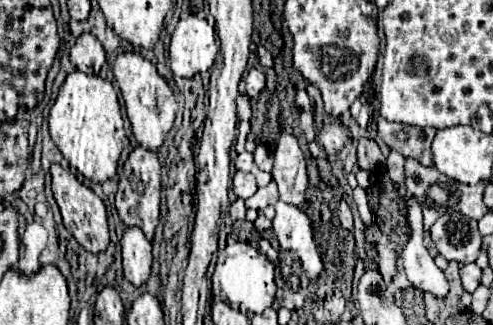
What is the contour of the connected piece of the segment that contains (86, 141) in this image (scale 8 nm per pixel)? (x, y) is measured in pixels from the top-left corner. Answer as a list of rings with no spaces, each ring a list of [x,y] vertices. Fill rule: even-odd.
[[[81,71],[67,75],[49,113],[49,133],[73,171],[99,185],[113,179],[125,141],[121,107],[113,85],[99,75],[85,75]]]

